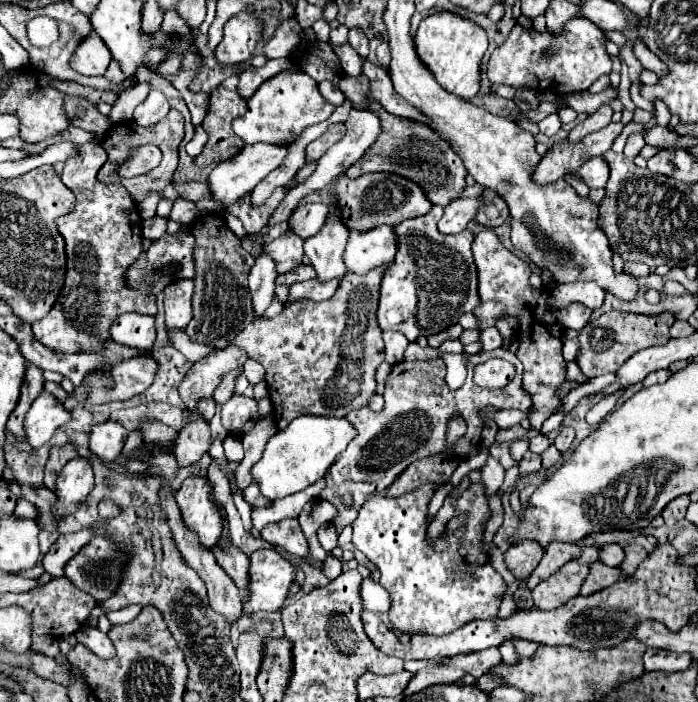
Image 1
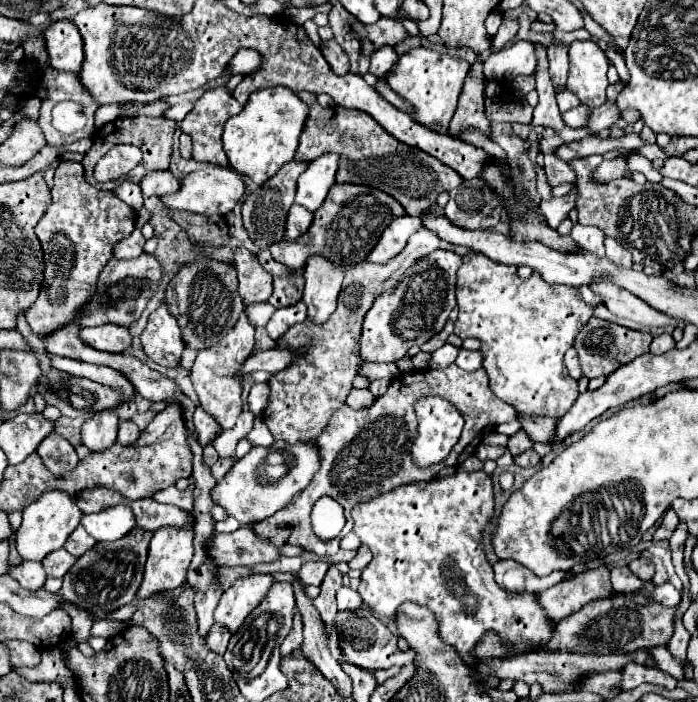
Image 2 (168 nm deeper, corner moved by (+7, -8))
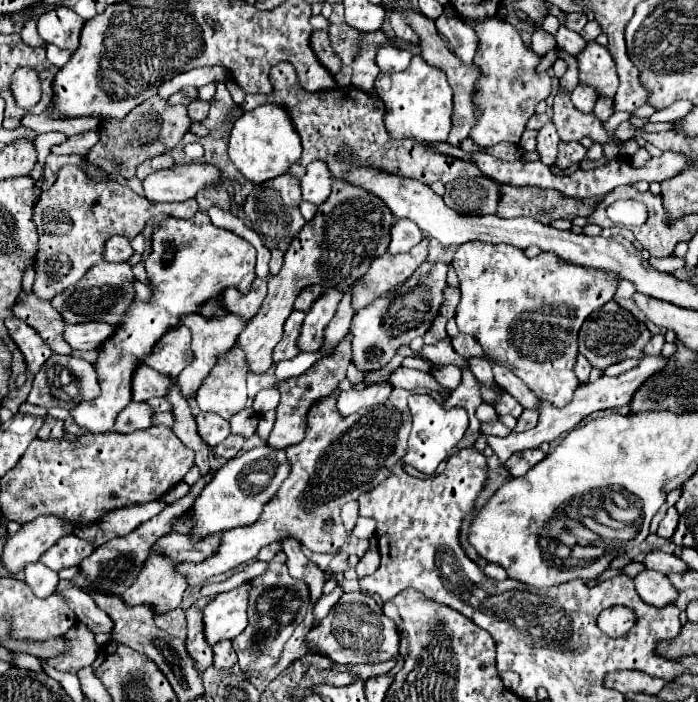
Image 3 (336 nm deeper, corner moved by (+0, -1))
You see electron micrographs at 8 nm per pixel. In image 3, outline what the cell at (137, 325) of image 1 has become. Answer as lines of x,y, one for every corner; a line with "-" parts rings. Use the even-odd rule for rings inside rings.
90,321
80,324
68,324
64,331
64,341
78,351
90,351
104,341
112,333
112,325
104,325
103,322

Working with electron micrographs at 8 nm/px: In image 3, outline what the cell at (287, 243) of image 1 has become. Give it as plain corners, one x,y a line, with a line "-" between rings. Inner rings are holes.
254,279
248,295
236,293
236,289
228,289
224,291
220,305
224,307
224,311
238,315
242,321
250,321
258,313
264,297
266,297
266,281

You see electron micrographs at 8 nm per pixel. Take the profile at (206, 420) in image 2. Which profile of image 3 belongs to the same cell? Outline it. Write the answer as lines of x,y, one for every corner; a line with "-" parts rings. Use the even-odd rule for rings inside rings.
200,413
196,417
196,423
198,423
198,435
204,439
208,447
220,445
230,435
230,423
222,417

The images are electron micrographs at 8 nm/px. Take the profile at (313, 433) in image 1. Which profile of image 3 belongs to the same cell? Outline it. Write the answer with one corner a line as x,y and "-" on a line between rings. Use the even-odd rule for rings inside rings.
264,445
230,459
216,471
216,475
202,489
188,513
192,521
192,527
188,531
190,541
200,541
214,533
252,525
260,517
264,501
270,501
276,495
276,489
280,489
284,477
288,477
288,461
284,457
284,449
272,449
270,445

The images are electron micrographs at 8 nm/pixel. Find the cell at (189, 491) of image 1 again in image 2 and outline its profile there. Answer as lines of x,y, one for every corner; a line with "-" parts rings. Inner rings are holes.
163,526
163,528
159,528
151,538
149,558
145,564
145,578
143,578
143,584
137,592
137,598
145,598
145,596
151,596
151,594
161,592
161,590
171,590
171,588
181,586
187,578
187,568
193,560
193,552
195,552
193,526
185,526
185,528

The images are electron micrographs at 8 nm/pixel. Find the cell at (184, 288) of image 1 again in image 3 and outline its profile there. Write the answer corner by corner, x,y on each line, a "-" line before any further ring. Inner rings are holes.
178,327
156,343
156,349
152,349
148,361
144,363
162,375
178,377
180,371
192,363
192,359
194,353
190,349
190,329

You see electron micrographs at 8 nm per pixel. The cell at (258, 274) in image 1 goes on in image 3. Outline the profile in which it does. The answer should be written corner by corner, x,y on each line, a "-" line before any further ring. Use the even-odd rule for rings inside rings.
234,347
220,355
216,367
198,389
196,401
202,413
216,413
230,419
246,407
246,399
244,353

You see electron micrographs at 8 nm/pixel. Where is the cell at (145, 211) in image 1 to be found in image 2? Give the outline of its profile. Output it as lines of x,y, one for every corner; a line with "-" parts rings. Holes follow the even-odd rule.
165,170
165,172
149,172
149,176
145,176
139,186
143,190
143,196
149,198
177,192
177,186
181,186
181,182
169,170

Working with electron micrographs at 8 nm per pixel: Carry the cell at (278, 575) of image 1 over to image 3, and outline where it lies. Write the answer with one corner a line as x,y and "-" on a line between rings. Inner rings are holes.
248,583
216,595
202,611
204,637
210,647
224,639
236,639
246,629
248,609

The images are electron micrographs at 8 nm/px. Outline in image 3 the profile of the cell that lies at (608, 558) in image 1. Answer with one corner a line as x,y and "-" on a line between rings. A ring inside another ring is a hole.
642,571
636,579
636,591
640,599
652,607
666,607
670,603
676,603
678,589
670,583
670,579
656,571

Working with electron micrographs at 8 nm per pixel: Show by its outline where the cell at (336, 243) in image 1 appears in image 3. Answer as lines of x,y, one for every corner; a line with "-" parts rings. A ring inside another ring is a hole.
328,289
324,293
324,297
320,297
312,305
312,309
306,313
300,337
296,341
300,351
308,351
308,353
320,351
320,347
324,345
324,329
332,321
334,313
336,313
336,307
340,303
340,297
342,297
340,293

